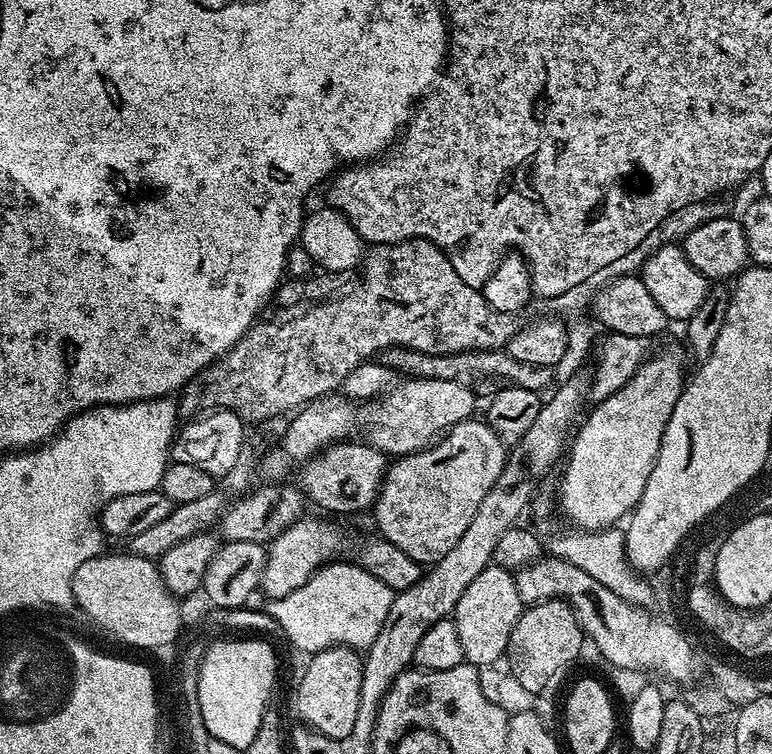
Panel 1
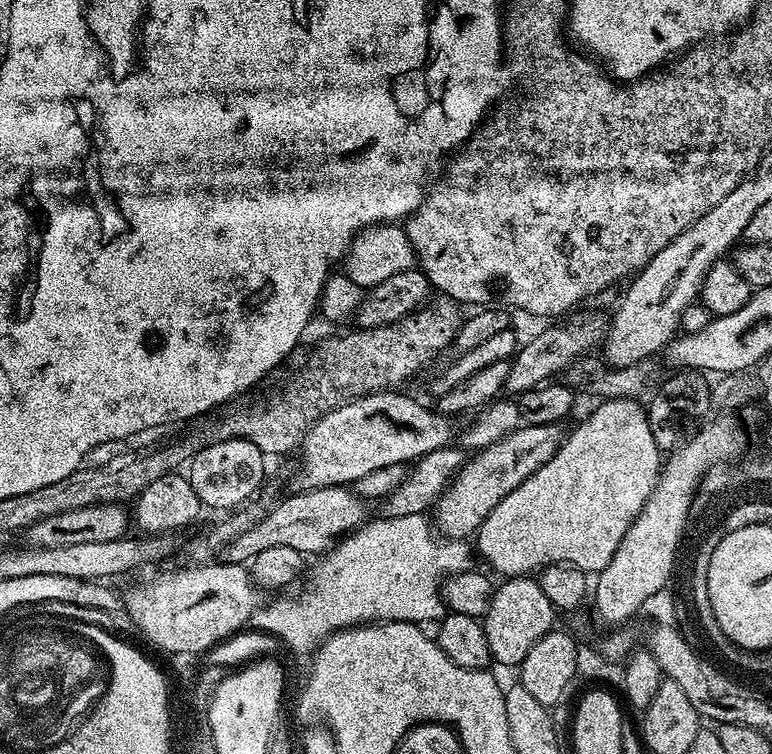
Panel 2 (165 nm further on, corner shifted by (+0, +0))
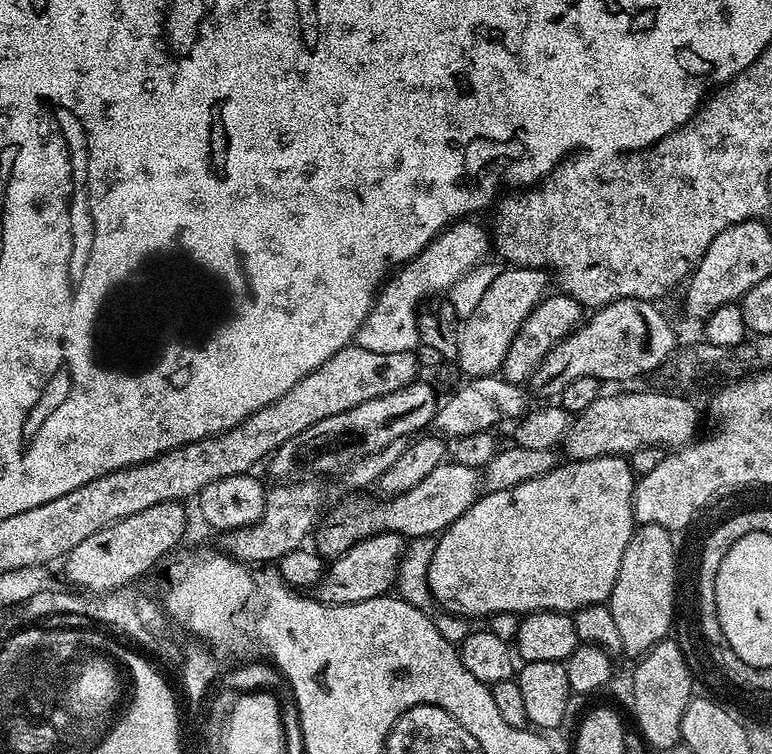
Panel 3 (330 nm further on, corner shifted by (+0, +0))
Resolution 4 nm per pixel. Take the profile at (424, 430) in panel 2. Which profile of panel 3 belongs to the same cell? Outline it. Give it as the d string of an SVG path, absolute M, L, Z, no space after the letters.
M615 300L602 308L597 308L592 316L583 321L576 331L571 332L562 342L558 342L546 354L546 358L530 381L530 392L533 397L552 396L559 397L560 392L574 378L595 378L601 382L607 380L636 380L639 376L648 376L655 368L660 368L664 363L673 359L676 348L676 332L668 325L668 320L656 309L657 305L651 300Z

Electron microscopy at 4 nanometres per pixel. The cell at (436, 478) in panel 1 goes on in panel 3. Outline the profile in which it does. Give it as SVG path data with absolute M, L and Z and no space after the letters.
M624 392L621 396L602 394L573 419L562 441L565 457L573 461L599 456L623 456L640 447L675 450L697 439L700 412L684 396L672 392Z

